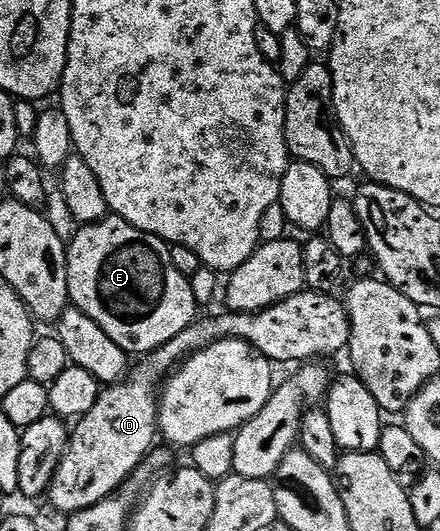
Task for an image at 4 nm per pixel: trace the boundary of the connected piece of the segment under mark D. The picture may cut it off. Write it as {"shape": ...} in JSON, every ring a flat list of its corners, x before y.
{"shape":[[306,290,297,293,293,298,285,298,285,302,277,302,277,306,269,306,265,310,260,312,233,312,230,310,223,310,220,316,207,316,204,318,196,319,194,324,190,324,185,330,181,330,181,334,177,334,177,338,173,338,169,342,165,342,161,345,155,352,148,352,142,357,143,360,139,365,132,367,128,371,127,375,119,381,118,384,108,384,102,389,97,398,97,402,93,402,93,410,89,410,89,414,85,414,79,421,74,425,73,431,70,433,67,449,65,454,61,458,61,462,57,466,57,474,51,479,51,487,49,489,49,497,51,496,51,504,56,508,57,511,63,512,62,514,70,514,72,512,80,512,85,510,89,506,97,506,97,502,102,500,109,500,124,484,130,481,131,477,134,476,135,471,139,469,139,465,147,459,148,452,152,451,156,447,157,437,160,435,159,431,159,403,157,401,157,389,166,381,167,377,171,375,173,369,180,362,187,359,194,352,199,352,202,348,208,348,213,346,219,340,243,340,249,346,253,346,258,350,258,352,263,355,266,360,274,362,276,365,279,364,291,364,294,360,299,360,298,362,315,362,320,358,319,356,335,356,340,351,341,353,346,349,349,338,351,337,351,323,349,322,349,316,347,314,346,303,342,299,334,300,336,297,334,295,328,294,326,292,308,292]]}

